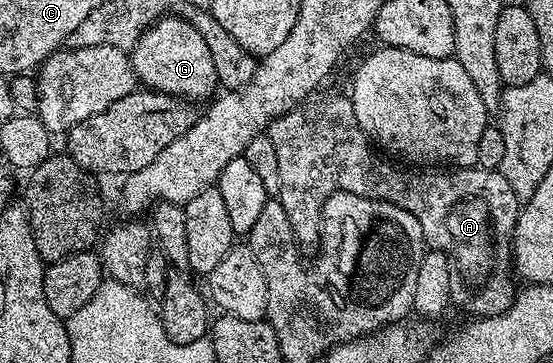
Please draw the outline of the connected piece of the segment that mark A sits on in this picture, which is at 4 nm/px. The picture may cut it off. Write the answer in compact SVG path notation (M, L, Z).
M346 95L332 98L323 107L322 114L314 121L314 129L290 129L286 133L286 123L282 119L271 121L268 136L272 139L272 147L276 147L278 165L282 172L281 203L288 215L288 223L292 223L294 240L299 246L317 246L322 235L322 208L333 193L351 193L364 195L368 199L380 199L396 207L404 207L408 215L416 215L416 223L420 223L427 246L449 257L457 280L458 277L462 280L462 285L455 284L450 290L450 299L455 306L459 305L464 312L471 313L469 316L474 319L495 317L510 310L510 304L516 296L515 278L512 276L512 246L520 202L501 171L454 167L449 171L413 173L410 169L397 169L396 166L389 165L394 163L379 156L360 123L356 123L356 111L352 111L352 103Z

